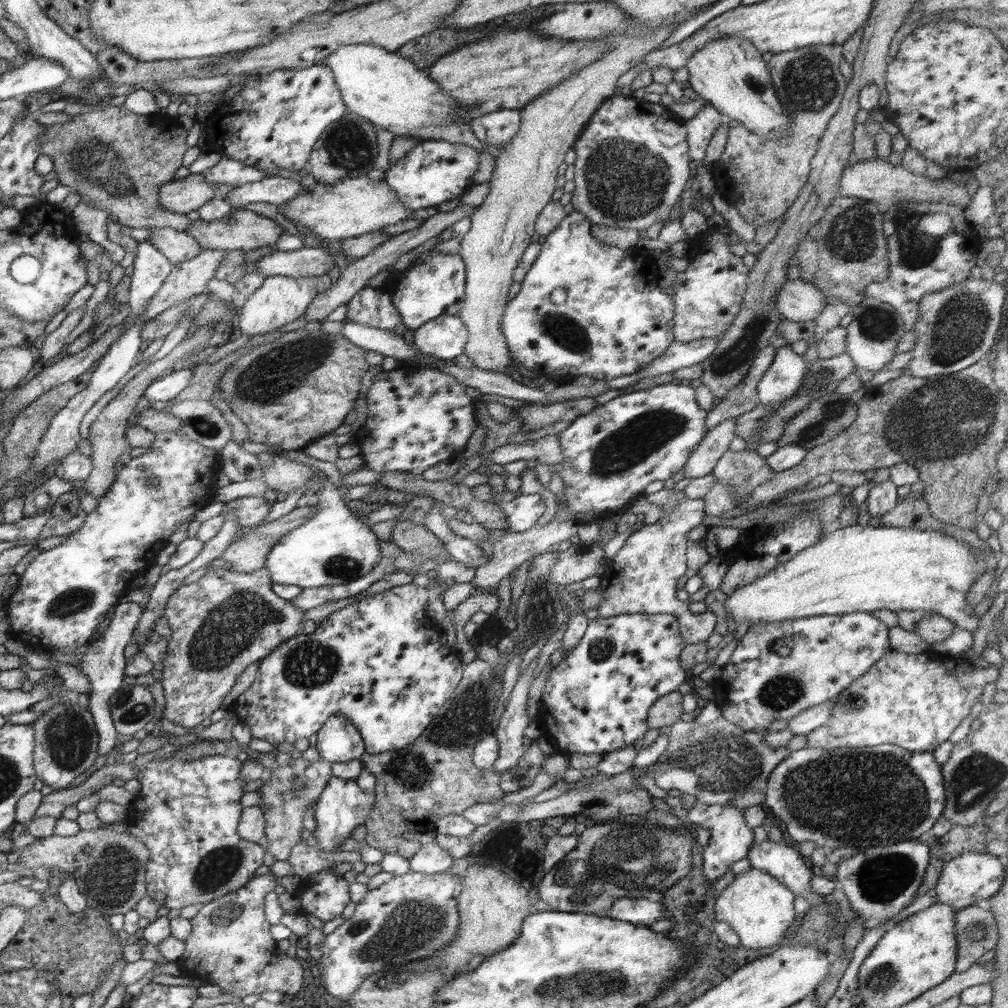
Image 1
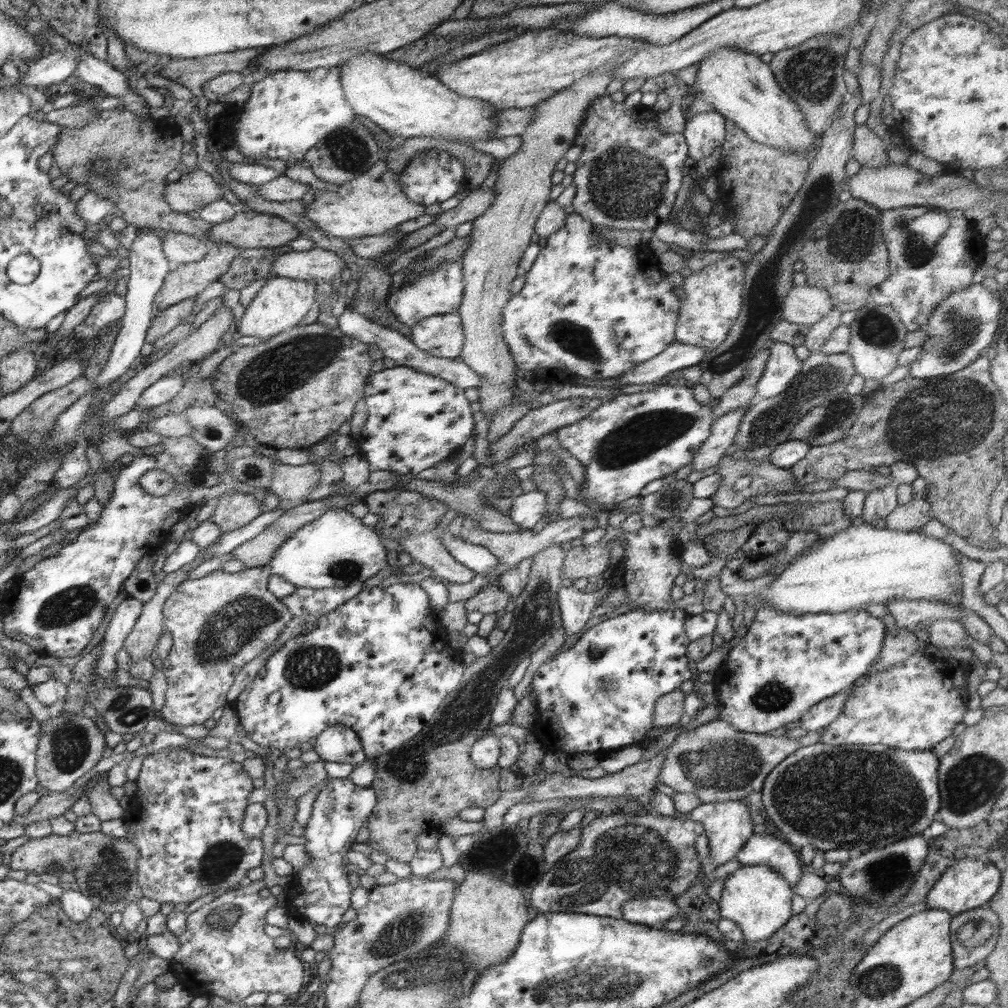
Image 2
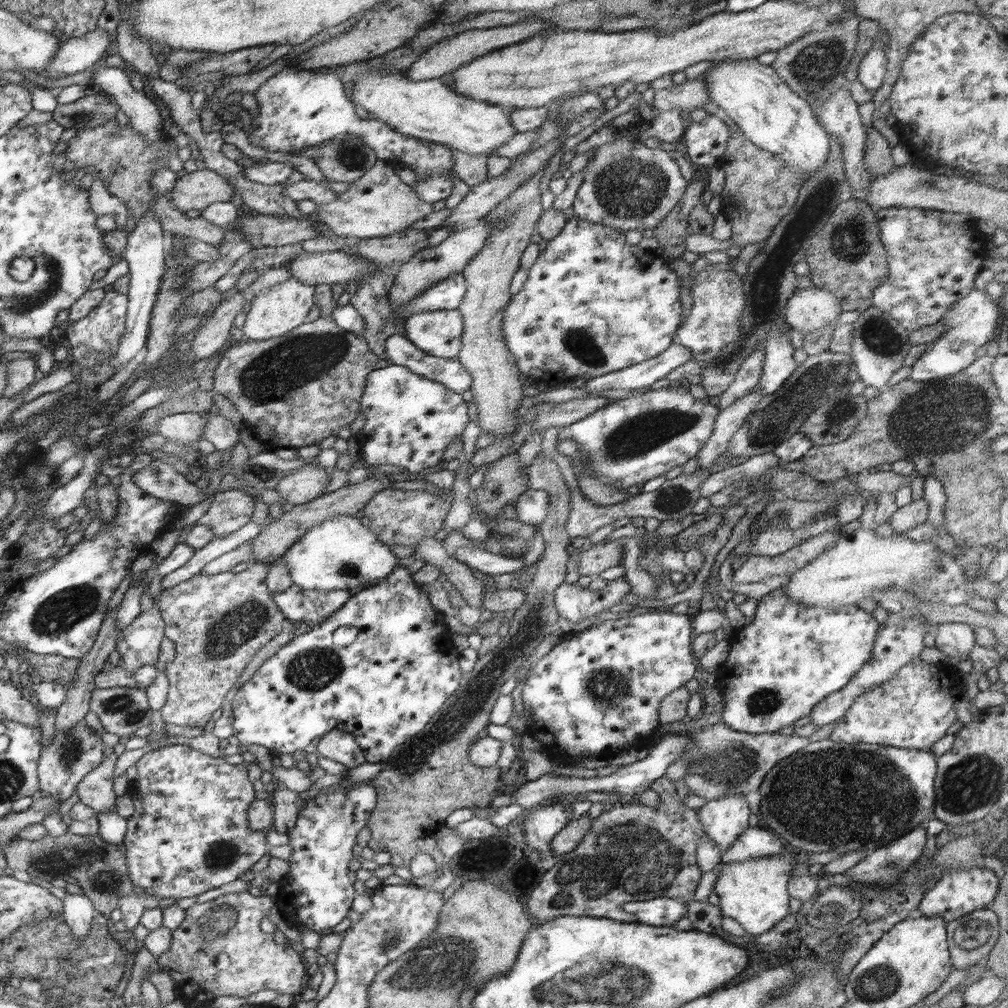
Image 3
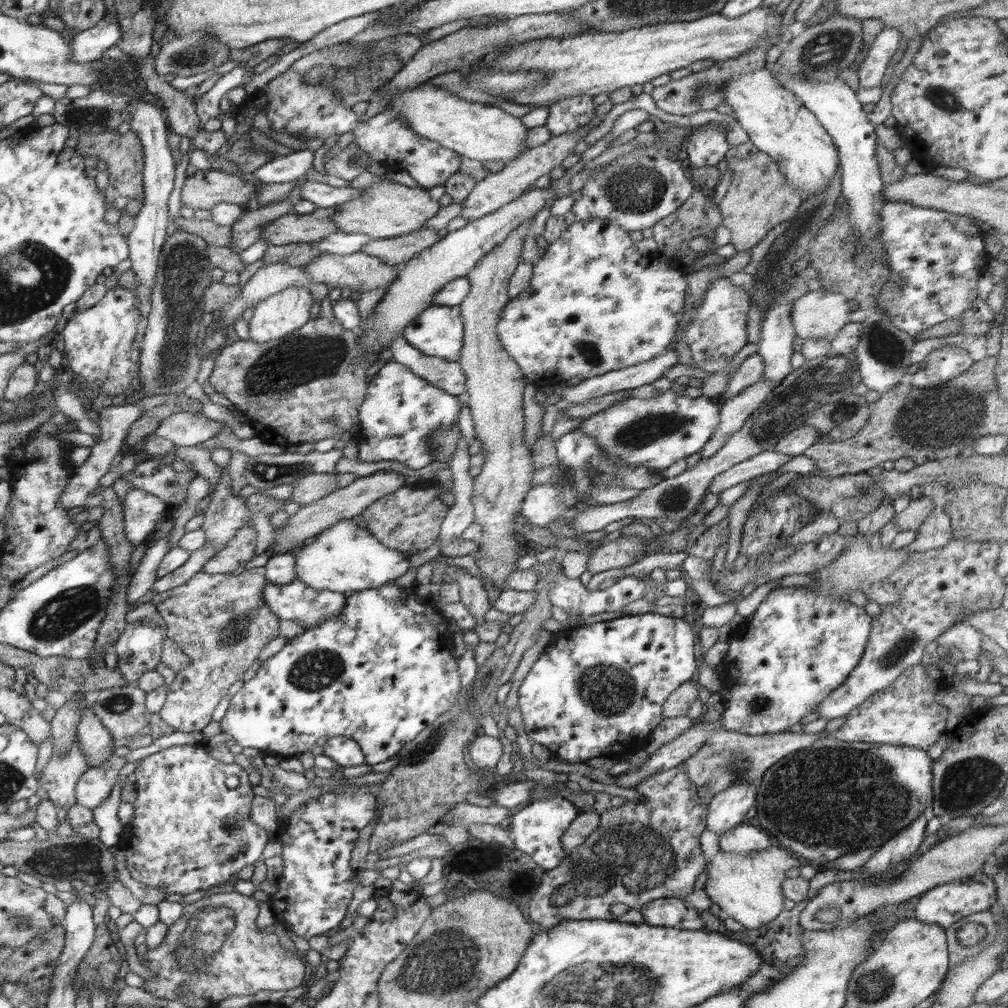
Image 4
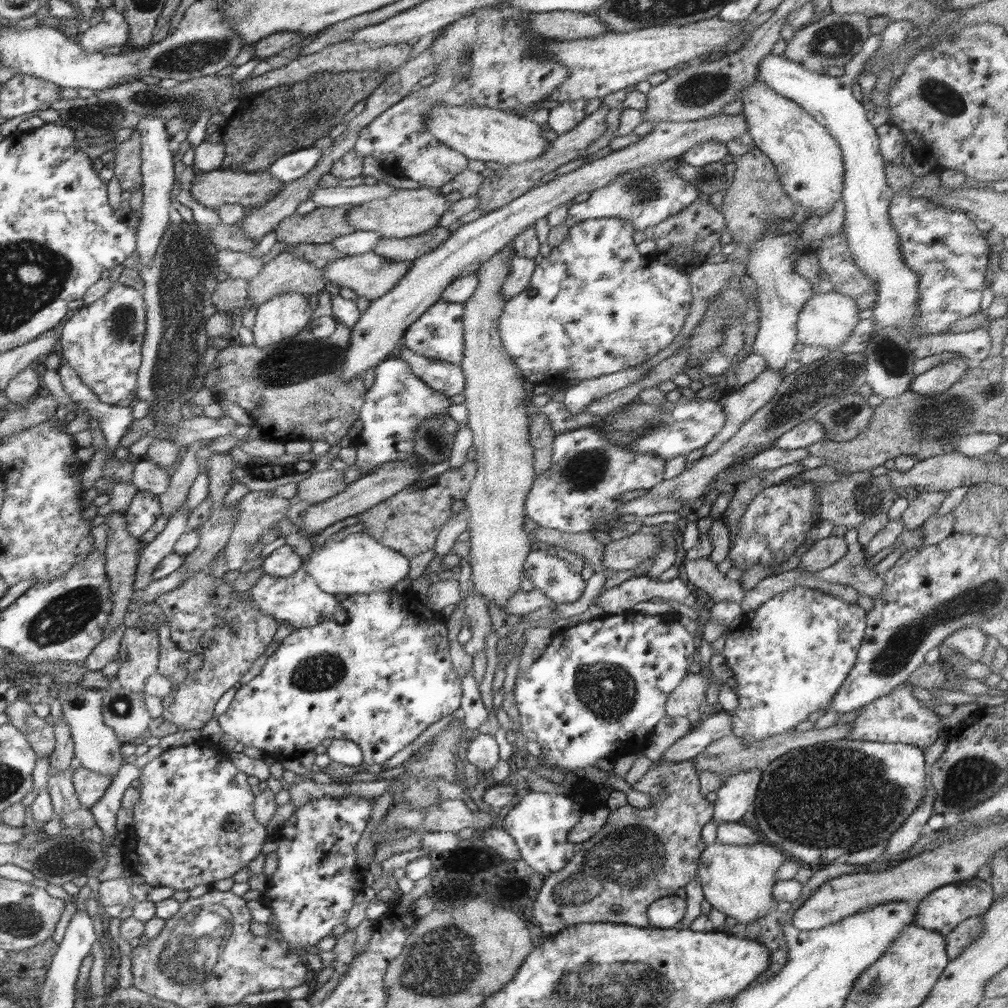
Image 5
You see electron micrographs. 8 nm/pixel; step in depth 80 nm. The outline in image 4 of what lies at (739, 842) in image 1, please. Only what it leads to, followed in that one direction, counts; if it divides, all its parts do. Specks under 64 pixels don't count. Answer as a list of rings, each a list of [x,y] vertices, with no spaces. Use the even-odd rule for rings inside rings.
[[[746,782],[718,792],[707,805],[706,830],[720,836],[736,830],[736,826],[742,826],[746,822],[746,814],[755,806],[756,794],[757,789]]]

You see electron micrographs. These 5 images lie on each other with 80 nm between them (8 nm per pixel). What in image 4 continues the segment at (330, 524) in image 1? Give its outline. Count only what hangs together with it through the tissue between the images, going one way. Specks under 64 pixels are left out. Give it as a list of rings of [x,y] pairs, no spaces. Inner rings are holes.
[[[346,519],[325,528],[292,551],[295,554],[297,578],[310,588],[336,593],[363,592],[380,588],[409,569],[403,553],[384,546],[367,528],[360,528],[354,519]]]

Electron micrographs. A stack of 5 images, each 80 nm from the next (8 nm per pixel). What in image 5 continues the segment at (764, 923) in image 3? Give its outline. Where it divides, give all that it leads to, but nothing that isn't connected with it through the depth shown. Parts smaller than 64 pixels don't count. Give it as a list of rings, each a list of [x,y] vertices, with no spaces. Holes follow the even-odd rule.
[[[716,840],[715,844],[705,846],[705,850],[700,854],[698,862],[697,881],[700,882],[704,892],[704,898],[711,904],[711,908],[716,908],[726,916],[736,919],[738,923],[750,924],[756,918],[768,916],[768,910],[772,906],[772,887],[776,884],[775,872],[784,862],[791,858],[785,852],[769,843],[752,844],[752,846],[732,846],[722,844]]]

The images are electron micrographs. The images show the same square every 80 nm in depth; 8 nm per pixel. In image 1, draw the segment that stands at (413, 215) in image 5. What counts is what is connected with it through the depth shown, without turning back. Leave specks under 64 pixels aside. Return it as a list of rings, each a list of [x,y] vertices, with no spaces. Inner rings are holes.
[[[374,167],[365,175],[344,178],[332,185],[318,183],[312,191],[303,188],[296,198],[280,204],[278,209],[285,218],[292,222],[300,221],[322,239],[341,240],[382,231],[389,224],[406,220],[413,213],[419,214],[405,207],[396,191],[387,183],[385,174],[386,170]]]

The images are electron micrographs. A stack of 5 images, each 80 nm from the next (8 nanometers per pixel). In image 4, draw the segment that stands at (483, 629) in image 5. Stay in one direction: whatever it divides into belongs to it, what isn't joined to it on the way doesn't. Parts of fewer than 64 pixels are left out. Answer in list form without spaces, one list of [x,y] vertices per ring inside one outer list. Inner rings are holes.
[[[459,568],[454,572],[452,579],[460,586],[461,602],[474,617],[475,626],[484,624],[486,622],[484,614],[491,606],[483,580],[478,576],[465,575],[464,568]]]

